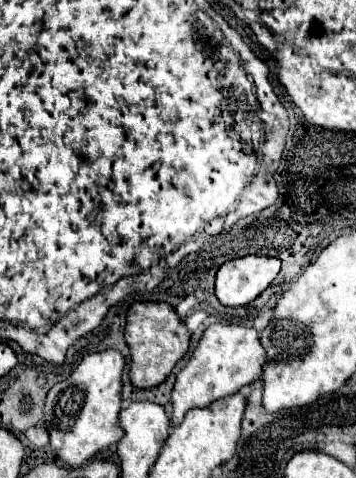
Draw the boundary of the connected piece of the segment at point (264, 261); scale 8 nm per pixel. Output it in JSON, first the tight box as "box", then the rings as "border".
{"box":[216,257,280,307],"border":[[[240,257],[224,263],[216,273],[216,297],[222,305],[240,307],[254,301],[278,275],[280,259],[276,257]]]}

